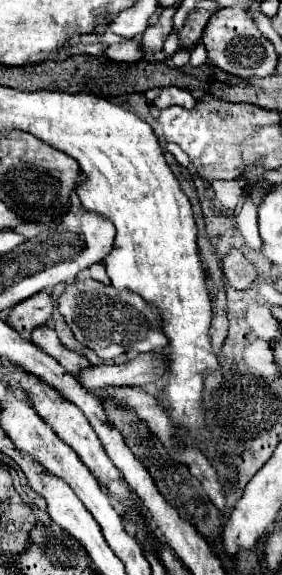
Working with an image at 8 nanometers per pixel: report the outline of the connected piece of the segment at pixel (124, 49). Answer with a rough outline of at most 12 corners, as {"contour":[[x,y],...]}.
{"contour":[[136,41],[110,45],[104,57],[116,63],[132,63],[144,53]]}

